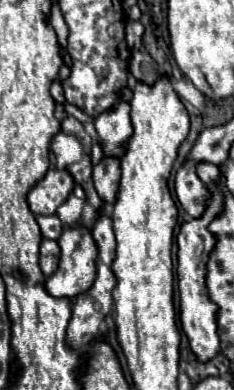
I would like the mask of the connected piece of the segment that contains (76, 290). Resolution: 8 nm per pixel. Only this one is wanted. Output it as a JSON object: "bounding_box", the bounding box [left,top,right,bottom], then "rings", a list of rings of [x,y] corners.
{"bounding_box":[47,225,97,299],"rings":[[[67,225],[61,237],[58,240],[60,246],[60,262],[59,269],[55,271],[55,275],[47,277],[47,291],[53,297],[67,297],[73,299],[77,295],[81,295],[83,291],[87,291],[91,287],[91,283],[97,277],[97,243],[91,235],[91,229],[87,227],[79,227],[79,225]]]}

